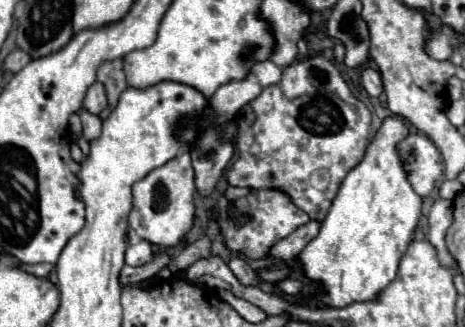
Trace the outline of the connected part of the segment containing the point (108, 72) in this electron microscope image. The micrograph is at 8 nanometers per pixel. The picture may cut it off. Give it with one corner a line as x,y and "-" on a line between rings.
116,58
112,62
104,62
98,66
96,78
106,86
108,94
108,104
114,108
118,102
118,96
126,90
126,76
122,70
122,58

